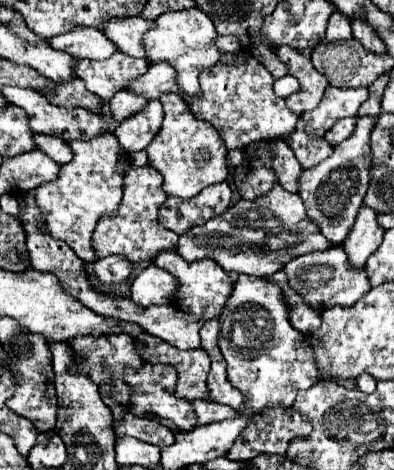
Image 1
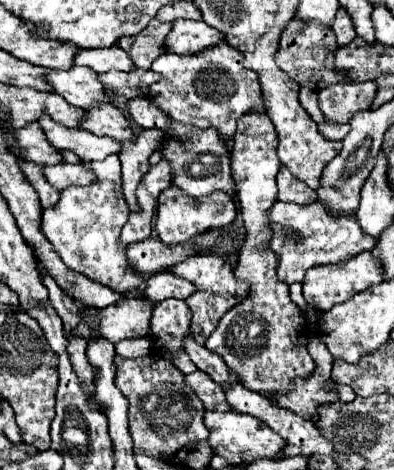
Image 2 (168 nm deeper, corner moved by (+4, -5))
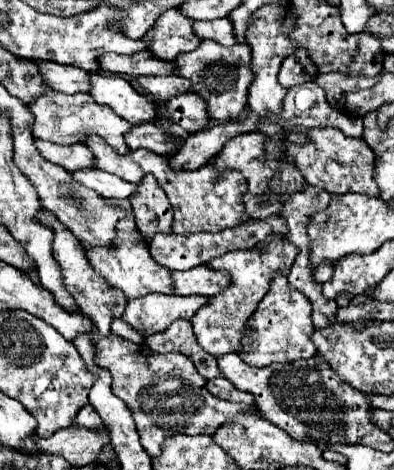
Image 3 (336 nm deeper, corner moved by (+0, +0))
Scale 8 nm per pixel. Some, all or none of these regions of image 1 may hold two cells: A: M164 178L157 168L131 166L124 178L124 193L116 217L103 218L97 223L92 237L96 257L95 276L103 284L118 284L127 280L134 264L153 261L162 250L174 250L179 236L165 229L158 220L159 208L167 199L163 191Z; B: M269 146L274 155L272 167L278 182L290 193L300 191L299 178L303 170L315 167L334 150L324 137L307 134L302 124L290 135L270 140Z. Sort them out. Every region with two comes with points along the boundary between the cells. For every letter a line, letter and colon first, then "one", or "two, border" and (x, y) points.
A: two, border (98, 259), (107, 254), (122, 254), (133, 264)
B: two, border (281, 138), (293, 153), (304, 169)

